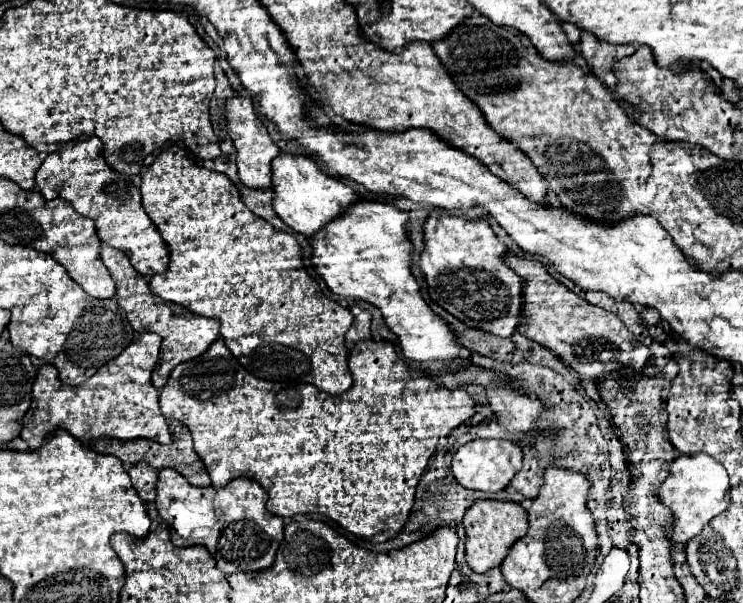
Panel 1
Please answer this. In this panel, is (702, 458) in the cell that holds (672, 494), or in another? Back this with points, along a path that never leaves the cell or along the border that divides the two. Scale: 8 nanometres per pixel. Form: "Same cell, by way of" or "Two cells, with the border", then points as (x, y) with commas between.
Same cell, by way of (685, 479)

